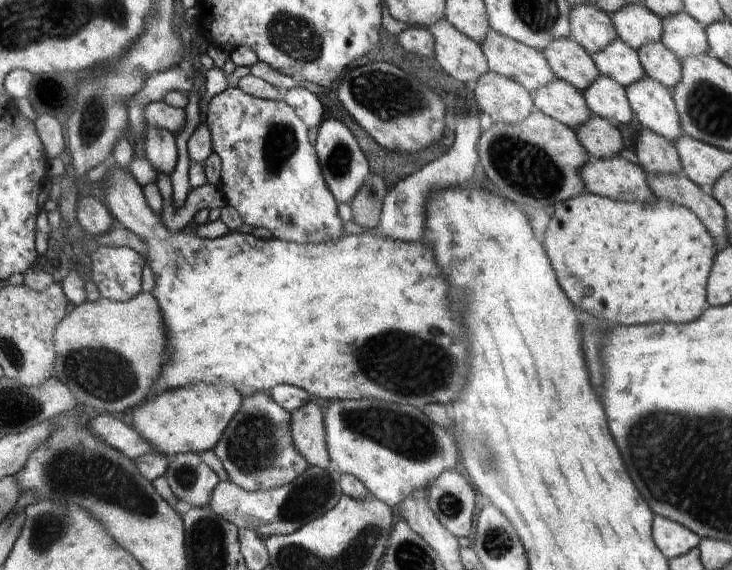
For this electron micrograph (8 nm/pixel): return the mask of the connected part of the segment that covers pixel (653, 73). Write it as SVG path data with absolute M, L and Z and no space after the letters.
M662 42L644 44L644 47L637 52L646 69L647 76L660 81L660 84L669 89L674 88L676 82L680 82L680 76L682 76L681 60Z

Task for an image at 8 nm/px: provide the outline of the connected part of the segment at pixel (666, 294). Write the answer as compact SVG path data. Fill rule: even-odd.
M585 190L582 194L574 198L556 203L555 212L551 216L548 227L545 232L544 248L547 249L547 255L551 259L552 268L559 275L559 283L562 285L564 292L571 299L572 304L576 308L588 316L596 317L605 324L652 324L652 322L688 322L688 320L696 320L704 308L706 308L706 278L712 266L712 260L716 256L716 246L710 230L696 218L696 214L684 205L673 204L668 200L653 199L648 202L628 202L620 200L612 200L608 197L596 195ZM610 310L616 314L616 318L620 320L606 320L606 316L610 316Z

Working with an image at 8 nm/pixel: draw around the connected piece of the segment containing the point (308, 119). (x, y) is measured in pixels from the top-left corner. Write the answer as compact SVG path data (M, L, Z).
M304 87L292 88L283 94L282 100L291 105L297 113L300 120L312 130L318 129L322 124L324 116L324 106L314 93Z

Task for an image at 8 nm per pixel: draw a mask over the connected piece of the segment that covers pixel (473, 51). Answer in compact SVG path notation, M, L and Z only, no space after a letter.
M446 18L431 27L438 64L462 84L477 82L490 70L482 45L452 25Z

